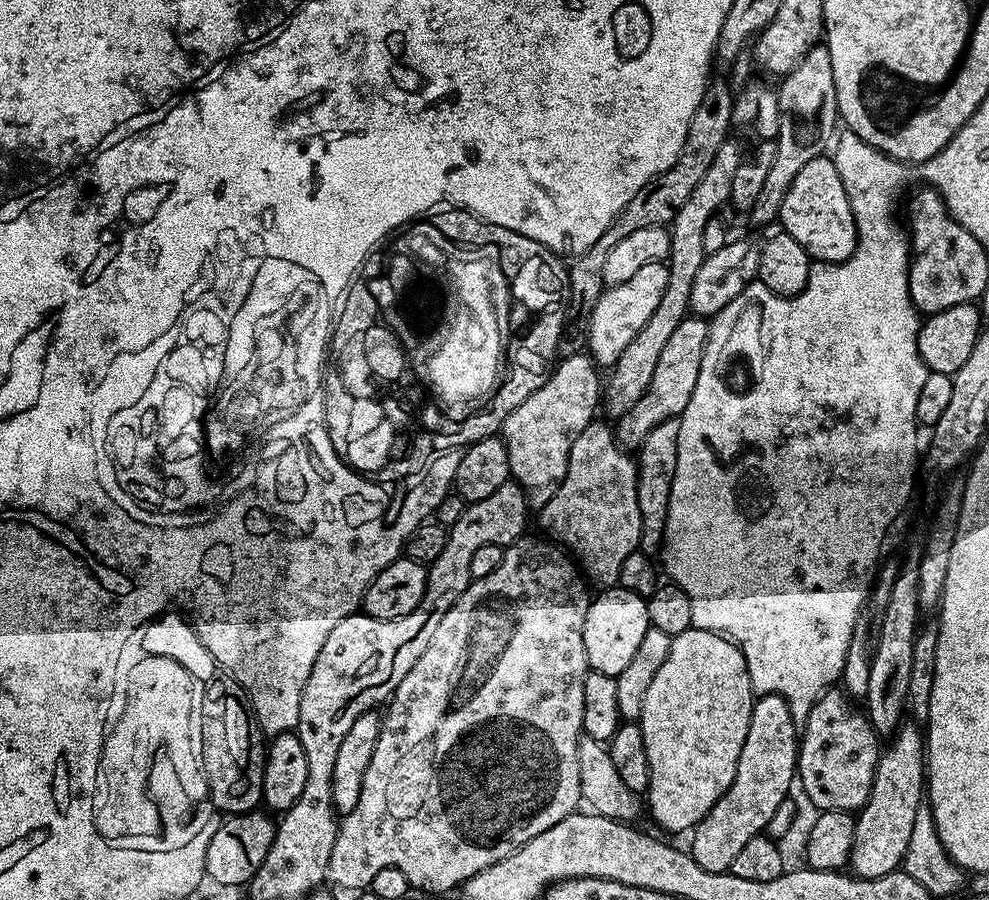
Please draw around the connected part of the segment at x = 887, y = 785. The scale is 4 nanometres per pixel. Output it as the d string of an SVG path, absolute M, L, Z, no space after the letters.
M911 723L901 724L887 741L886 751L876 763L870 798L856 816L850 868L862 878L882 878L882 874L890 874L903 865L914 817L926 796L926 736Z

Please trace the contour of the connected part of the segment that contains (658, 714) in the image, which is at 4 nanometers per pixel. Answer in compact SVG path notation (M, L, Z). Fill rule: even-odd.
M693 627L672 638L666 663L659 668L658 674L654 674L654 682L650 682L646 690L638 721L642 742L646 742L646 758L650 762L646 808L652 811L658 827L668 832L685 833L695 829L702 818L706 818L714 802L730 790L738 770L742 742L746 742L746 730L750 730L753 703L754 693L746 658L733 640L726 639L719 632Z

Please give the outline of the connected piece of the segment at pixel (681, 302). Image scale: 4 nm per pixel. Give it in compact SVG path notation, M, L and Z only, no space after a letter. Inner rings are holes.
M670 278L666 282L666 290L662 293L662 298L658 298L658 307L654 309L654 314L650 314L650 319L646 321L646 326L634 334L634 339L630 341L630 346L622 350L618 357L618 362L611 365L609 376L606 376L606 383L602 388L602 412L609 421L615 422L622 414L646 394L650 386L650 378L654 378L654 366L658 362L658 357L662 354L662 349L666 347L666 342L674 335L674 329L678 327L678 322L682 322L689 316L692 306L690 298L691 279L676 280Z

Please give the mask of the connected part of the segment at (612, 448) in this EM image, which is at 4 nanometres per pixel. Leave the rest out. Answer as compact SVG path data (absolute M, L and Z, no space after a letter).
M600 418L593 419L574 438L574 446L570 446L570 462L562 486L558 486L554 498L538 512L541 526L549 532L547 535L567 549L593 585L619 585L622 562L640 547L637 461L627 455L631 456L616 441L613 425Z

